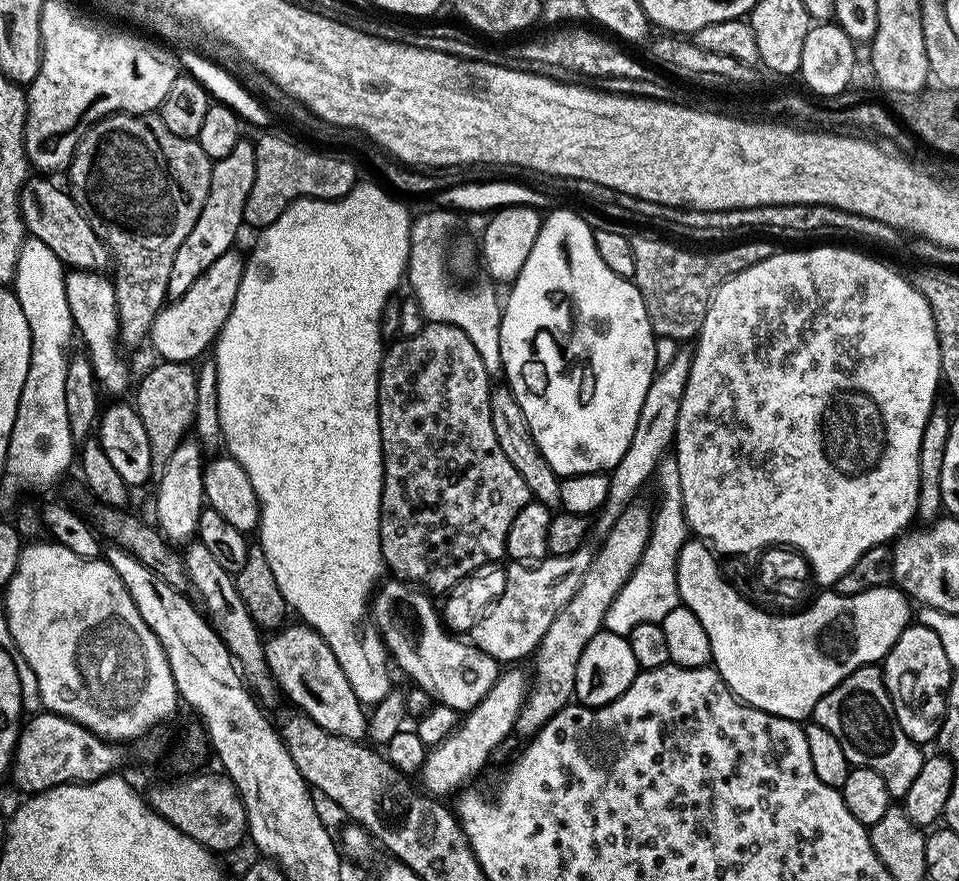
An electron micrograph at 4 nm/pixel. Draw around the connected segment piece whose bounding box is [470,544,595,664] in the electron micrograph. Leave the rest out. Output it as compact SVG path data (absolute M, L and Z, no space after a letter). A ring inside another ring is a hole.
M585 544L572 554L548 556L533 564L527 564L521 561L509 563L505 567L507 584L504 592L486 608L484 614L471 629L471 643L476 648L482 650L483 653L494 658L499 664L514 664L520 662L520 659L527 655L529 657L532 653L535 653L542 637L546 634L546 630L550 628L551 622L565 608L566 602L577 592L577 588L581 585L581 580L585 576L586 570L589 569L594 556L595 547L590 544Z

